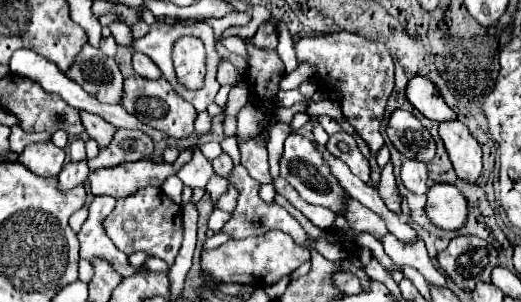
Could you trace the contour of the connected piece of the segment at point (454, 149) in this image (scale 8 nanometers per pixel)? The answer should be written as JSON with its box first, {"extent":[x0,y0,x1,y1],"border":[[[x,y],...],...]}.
{"extent":[438,121,482,183],"border":[[[446,121],[440,123],[438,129],[452,167],[458,179],[466,183],[476,183],[482,171],[482,151],[478,141],[470,135],[470,131],[460,121]]]}

